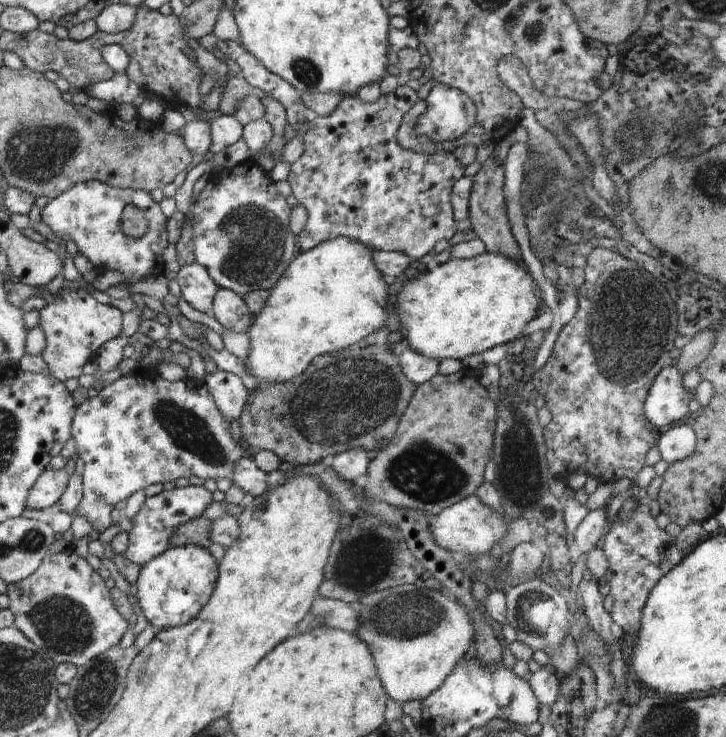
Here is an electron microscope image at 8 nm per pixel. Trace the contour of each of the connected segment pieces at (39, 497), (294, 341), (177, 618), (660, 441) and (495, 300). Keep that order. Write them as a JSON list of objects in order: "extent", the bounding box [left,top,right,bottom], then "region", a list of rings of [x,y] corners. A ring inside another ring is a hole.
[{"extent":[27,469,69,509],"region":[[[46,469],[27,494],[27,508],[41,509],[57,506],[68,481],[69,475],[65,469],[57,471]]]},{"extent":[246,236,389,382],"region":[[[349,236],[326,239],[314,248],[302,251],[286,267],[285,273],[271,288],[262,312],[254,316],[250,330],[251,351],[246,365],[258,381],[288,382],[303,373],[316,358],[356,345],[368,334],[380,330],[388,320],[389,284],[384,281],[373,259],[373,252],[359,240]]]},{"extent":[136,545,218,630],"region":[[[196,545],[170,547],[146,563],[136,581],[136,597],[147,623],[161,630],[187,625],[210,600],[218,573],[218,565],[210,551]]]},{"extent":[657,426,697,464],"region":[[[672,426],[666,432],[658,433],[657,445],[661,458],[668,464],[684,460],[696,448],[697,436],[691,426]]]},{"extent":[394,251,541,360],"region":[[[486,251],[481,255],[475,256],[469,259],[448,259],[445,263],[438,265],[434,270],[427,271],[420,277],[414,280],[408,280],[402,292],[395,299],[394,303],[397,315],[400,316],[402,322],[402,329],[398,335],[397,339],[408,339],[409,345],[417,350],[420,354],[427,356],[428,358],[433,358],[436,360],[444,359],[458,359],[466,358],[466,356],[472,356],[472,354],[478,354],[479,352],[484,353],[491,348],[503,345],[504,343],[513,341],[523,330],[530,320],[538,316],[539,309],[541,308],[541,292],[537,286],[537,282],[533,279],[530,271],[527,269],[526,265],[522,266],[518,261],[515,261],[512,257],[507,257],[503,254],[492,254]]]}]

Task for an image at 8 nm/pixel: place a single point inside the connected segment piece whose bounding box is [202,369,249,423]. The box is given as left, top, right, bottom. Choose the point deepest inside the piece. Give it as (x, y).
(226, 388)

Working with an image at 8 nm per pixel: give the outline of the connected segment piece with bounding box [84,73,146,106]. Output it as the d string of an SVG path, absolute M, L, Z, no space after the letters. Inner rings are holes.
M116 73L110 80L100 81L84 89L90 97L113 103L142 104L146 94L134 84L124 73Z

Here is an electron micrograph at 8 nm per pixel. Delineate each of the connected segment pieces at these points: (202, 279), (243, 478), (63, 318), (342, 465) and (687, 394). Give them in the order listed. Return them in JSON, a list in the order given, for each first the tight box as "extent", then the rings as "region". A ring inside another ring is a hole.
[{"extent":[175,263,218,316],"region":[[[200,263],[180,267],[175,278],[186,304],[213,316],[213,298],[218,286]]]},{"extent":[233,455,269,497],"region":[[[252,455],[244,457],[242,461],[235,465],[233,482],[250,496],[266,497],[269,493],[267,473],[260,470],[253,460]]]},{"extent":[39,289,122,382],"region":[[[86,289],[62,291],[60,300],[40,309],[39,323],[47,342],[41,356],[48,365],[50,376],[60,382],[79,378],[86,362],[91,362],[96,351],[109,340],[115,339],[122,330],[122,311],[106,301],[92,298]]]},{"extent":[325,449,371,483],"region":[[[350,449],[342,454],[336,455],[334,458],[325,458],[326,464],[330,464],[330,468],[346,482],[354,483],[360,476],[366,474],[371,461],[368,453],[364,449]]]},{"extent":[643,363,694,431],"region":[[[672,363],[658,373],[650,387],[643,407],[646,418],[656,431],[682,420],[688,414],[688,402],[694,393],[682,385],[682,377]]]}]

